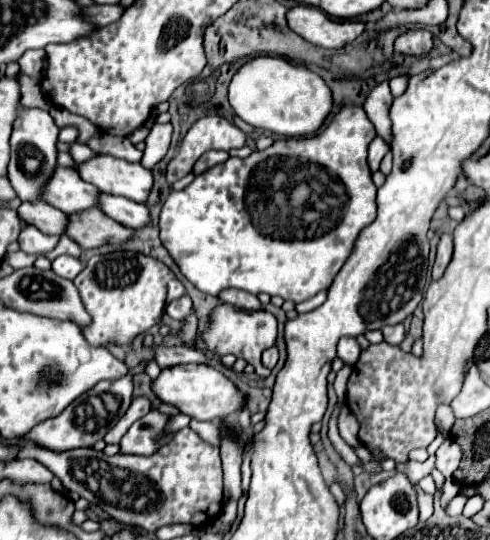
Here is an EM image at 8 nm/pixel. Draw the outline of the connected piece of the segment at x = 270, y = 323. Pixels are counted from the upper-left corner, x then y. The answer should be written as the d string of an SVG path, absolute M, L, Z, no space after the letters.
M221 303L213 315L211 315L211 323L209 329L205 331L205 343L211 351L219 353L219 355L227 355L233 353L235 357L245 359L247 363L251 363L255 367L255 373L259 377L269 377L269 369L261 365L261 353L269 347L275 345L277 339L277 319L261 309L261 311L241 311L229 303Z

